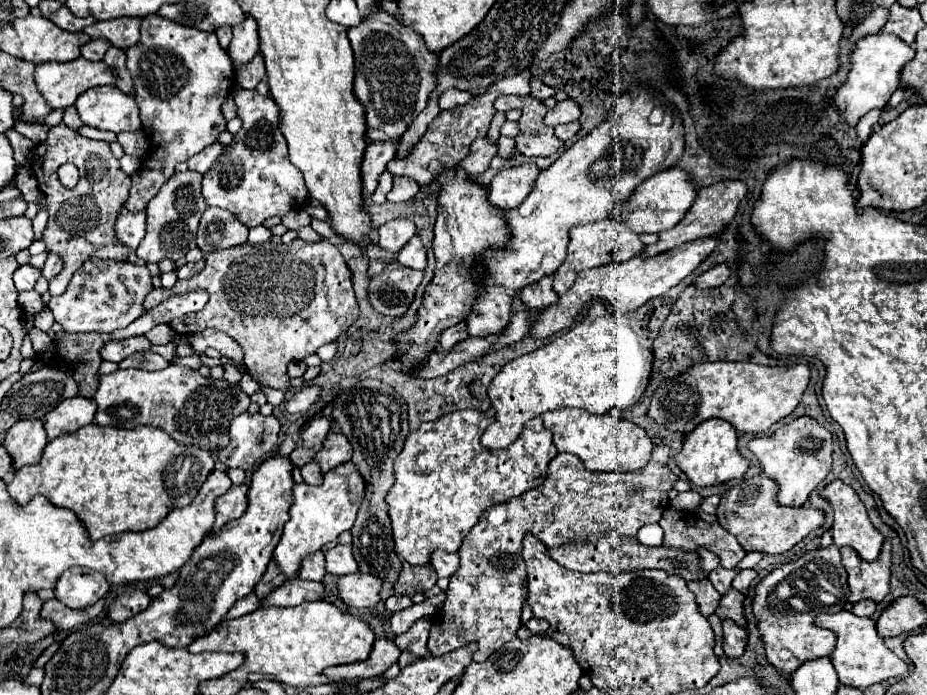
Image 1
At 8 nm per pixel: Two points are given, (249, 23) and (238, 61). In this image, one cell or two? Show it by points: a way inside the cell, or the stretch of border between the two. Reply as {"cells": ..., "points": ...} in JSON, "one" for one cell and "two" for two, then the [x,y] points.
{"cells":"one","points":[[242,40]]}

